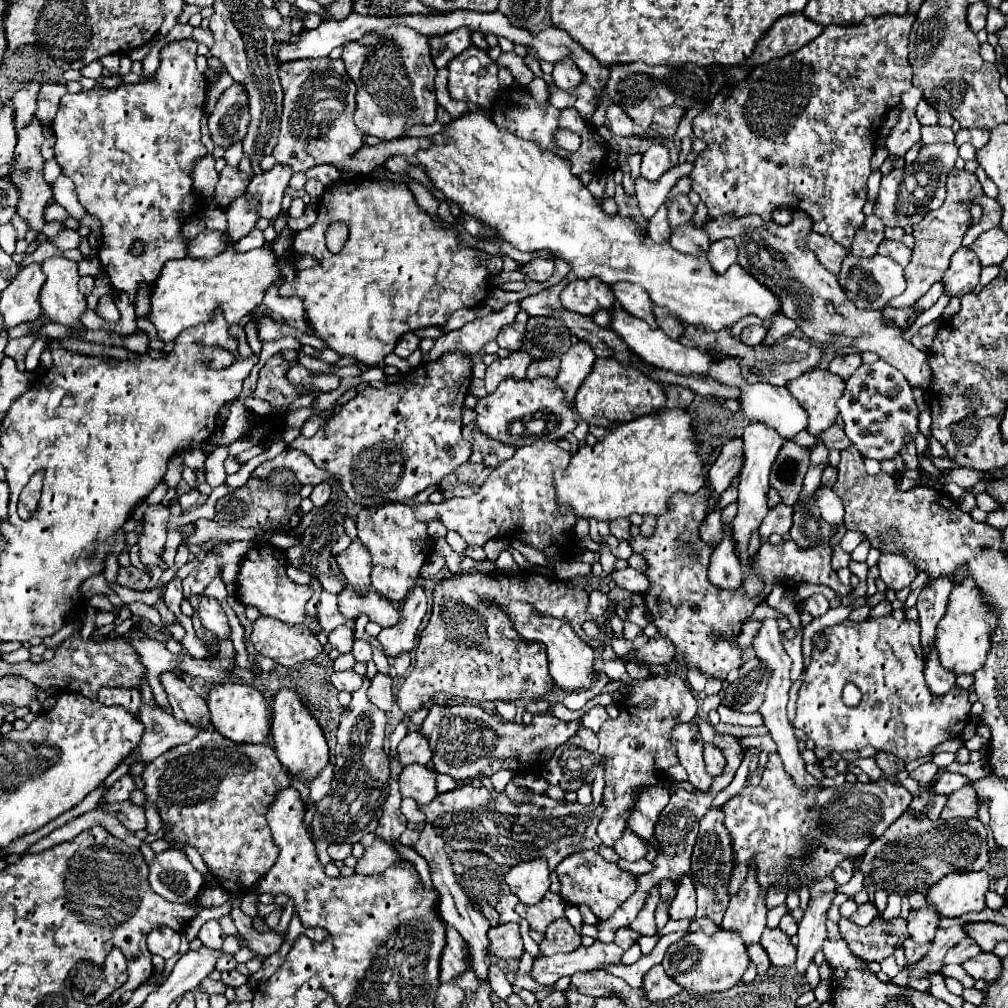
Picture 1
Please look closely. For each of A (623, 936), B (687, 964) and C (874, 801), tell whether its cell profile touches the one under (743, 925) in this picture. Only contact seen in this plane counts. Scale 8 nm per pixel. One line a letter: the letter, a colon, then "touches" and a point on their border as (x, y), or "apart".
A: apart
B: touches (736, 931)
C: touches (747, 875)

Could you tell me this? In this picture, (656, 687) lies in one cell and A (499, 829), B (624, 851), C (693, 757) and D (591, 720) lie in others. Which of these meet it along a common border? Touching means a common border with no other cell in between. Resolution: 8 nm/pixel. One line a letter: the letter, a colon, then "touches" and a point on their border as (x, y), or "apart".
A: touches (600, 822)
B: touches (619, 837)
C: touches (671, 739)
D: touches (602, 724)

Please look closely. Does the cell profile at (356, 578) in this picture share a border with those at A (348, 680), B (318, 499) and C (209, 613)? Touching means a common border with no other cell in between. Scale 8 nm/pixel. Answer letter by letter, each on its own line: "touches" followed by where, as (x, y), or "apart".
A: apart
B: apart
C: apart

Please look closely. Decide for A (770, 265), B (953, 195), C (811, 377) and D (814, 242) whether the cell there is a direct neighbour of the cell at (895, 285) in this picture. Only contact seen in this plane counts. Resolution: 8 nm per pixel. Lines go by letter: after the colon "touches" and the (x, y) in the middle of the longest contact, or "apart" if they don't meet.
A: touches (852, 300)
B: touches (902, 292)
C: apart
D: touches (841, 263)

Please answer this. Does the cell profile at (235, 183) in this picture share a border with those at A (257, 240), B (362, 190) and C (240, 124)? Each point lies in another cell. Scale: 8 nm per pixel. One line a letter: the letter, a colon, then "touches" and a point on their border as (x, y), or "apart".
A: apart
B: apart
C: apart

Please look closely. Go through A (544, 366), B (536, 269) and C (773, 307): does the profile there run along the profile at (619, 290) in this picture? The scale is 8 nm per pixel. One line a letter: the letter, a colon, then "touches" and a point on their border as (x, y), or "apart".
A: apart
B: apart
C: touches (638, 285)

